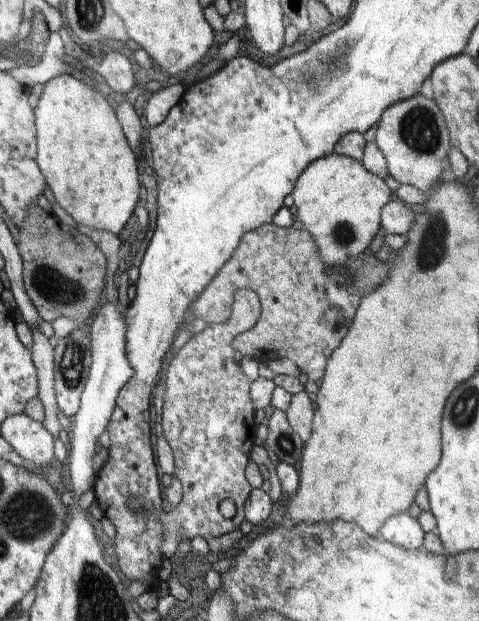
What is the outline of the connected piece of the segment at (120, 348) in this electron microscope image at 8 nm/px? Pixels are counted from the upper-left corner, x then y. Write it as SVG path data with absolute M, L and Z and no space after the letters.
M104 302L90 326L91 364L89 377L81 394L80 410L71 418L69 432L70 452L65 463L70 470L71 493L82 496L94 482L97 472L92 467L92 458L96 454L96 440L104 430L107 430L110 417L116 408L116 398L122 386L134 376L134 370L126 358L126 320L124 320L124 305L121 302L112 304Z

